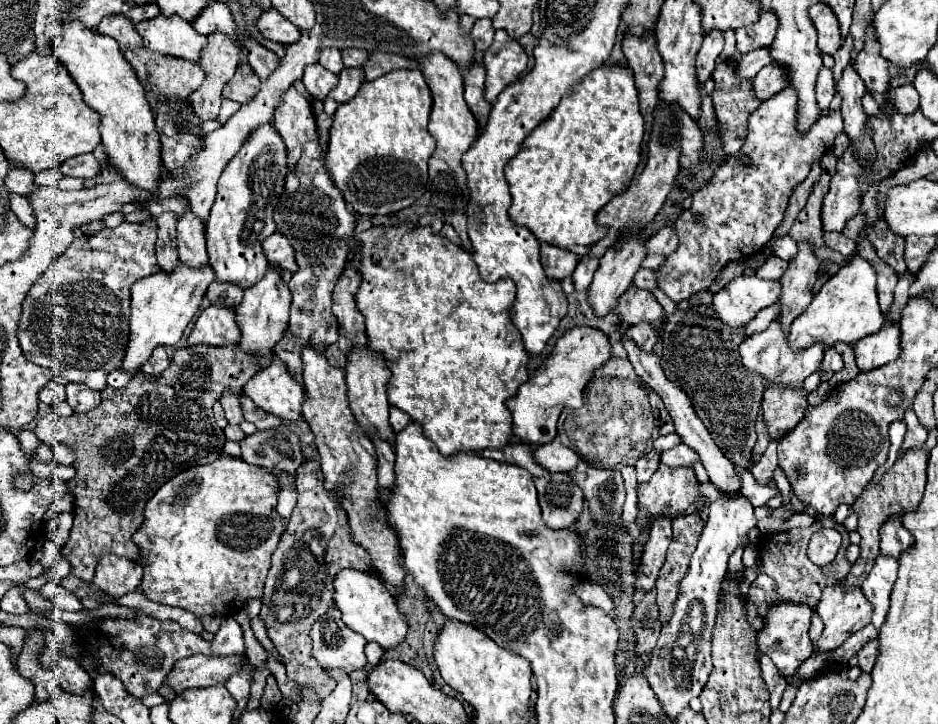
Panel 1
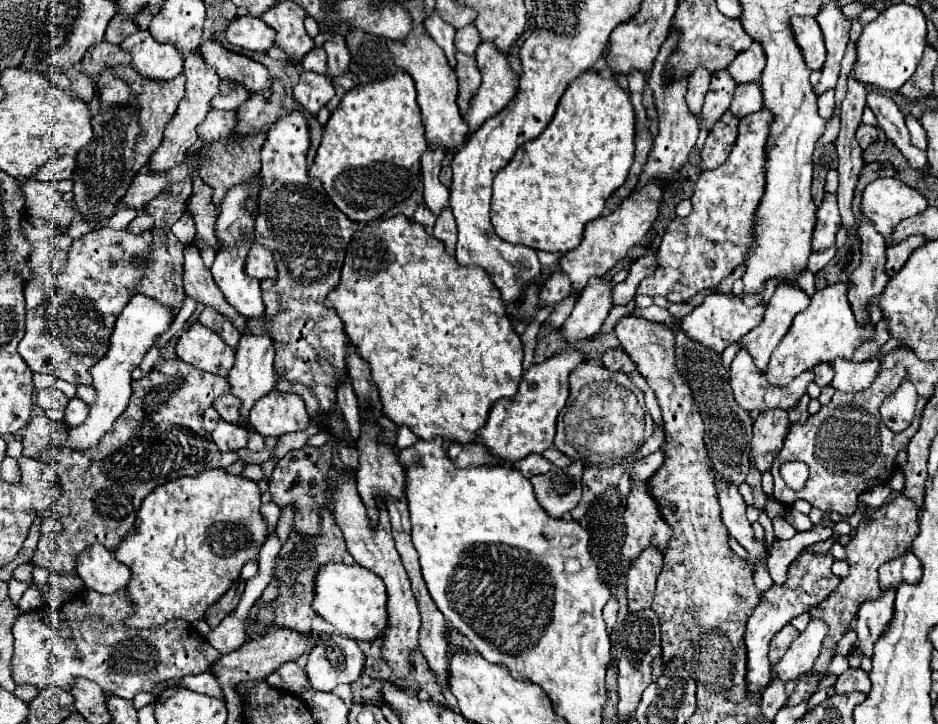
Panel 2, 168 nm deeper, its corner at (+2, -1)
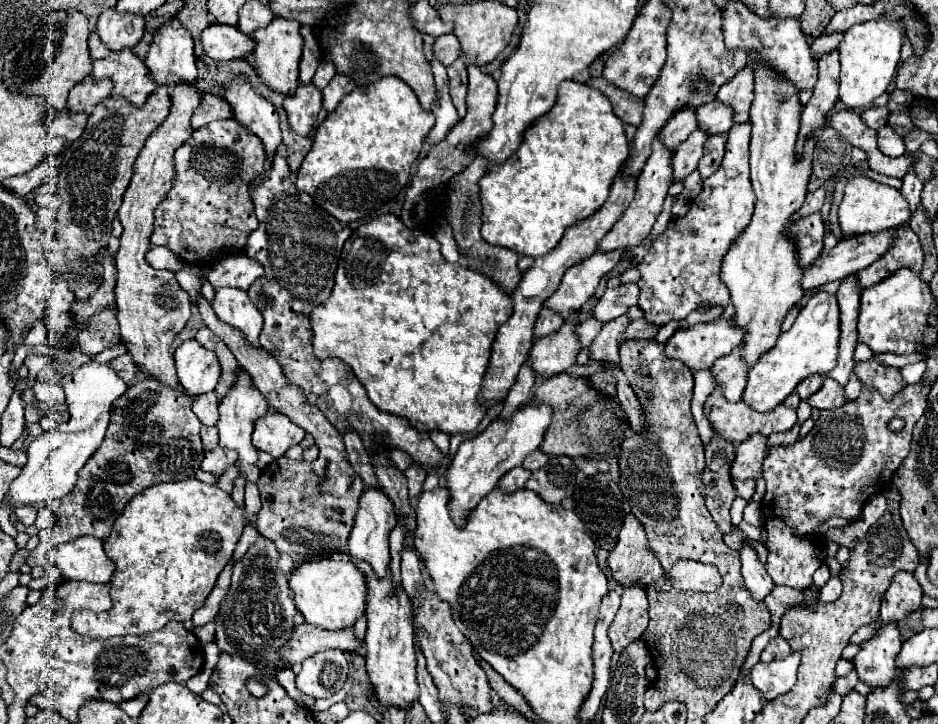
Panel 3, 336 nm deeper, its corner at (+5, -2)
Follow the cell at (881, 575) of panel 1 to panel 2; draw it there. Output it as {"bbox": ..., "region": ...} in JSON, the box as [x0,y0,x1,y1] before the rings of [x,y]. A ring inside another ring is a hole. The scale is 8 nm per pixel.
{"bbox":[854,590,894,658],"region":[[[884,590],[878,602],[864,602],[858,610],[854,630],[858,632],[858,650],[872,658],[874,642],[886,634],[894,618],[894,590]]]}

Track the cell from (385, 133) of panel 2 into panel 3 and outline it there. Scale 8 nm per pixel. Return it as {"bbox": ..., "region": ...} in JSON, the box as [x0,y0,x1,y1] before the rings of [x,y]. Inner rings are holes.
{"bbox":[295,77,435,223],"region":[[[383,77],[371,85],[355,87],[351,95],[345,95],[339,107],[327,115],[327,119],[317,127],[313,135],[313,147],[307,153],[295,185],[299,191],[307,191],[319,207],[323,207],[333,217],[343,223],[359,221],[373,211],[381,209],[385,203],[393,201],[409,183],[411,165],[421,153],[425,135],[435,123],[435,115],[423,111],[415,93],[401,79]]]}

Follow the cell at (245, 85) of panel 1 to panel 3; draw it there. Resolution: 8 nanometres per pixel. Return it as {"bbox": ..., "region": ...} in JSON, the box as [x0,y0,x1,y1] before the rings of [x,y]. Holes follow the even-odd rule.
{"bbox":[191,93,233,129],"region":[[[207,93],[207,95],[203,95],[201,105],[195,109],[195,113],[191,117],[191,125],[193,125],[193,129],[197,129],[197,127],[203,127],[215,119],[227,119],[231,115],[233,115],[231,105],[221,95]]]}

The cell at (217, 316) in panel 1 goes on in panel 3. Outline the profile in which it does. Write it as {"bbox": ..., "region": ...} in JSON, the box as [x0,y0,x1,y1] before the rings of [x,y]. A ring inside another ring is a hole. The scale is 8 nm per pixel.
{"bbox":[175,339,219,395],"region":[[[187,339],[175,349],[175,361],[177,377],[185,391],[189,391],[191,395],[201,395],[215,389],[215,383],[219,381],[219,359],[215,359],[215,351],[203,349],[203,345],[197,339]]]}

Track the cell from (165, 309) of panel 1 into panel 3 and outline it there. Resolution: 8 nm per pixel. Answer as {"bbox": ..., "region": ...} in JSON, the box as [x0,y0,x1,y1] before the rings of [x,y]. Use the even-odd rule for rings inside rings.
{"bbox":[7,359,127,507],"region":[[[89,359],[89,363],[81,365],[77,371],[63,375],[63,389],[71,419],[65,425],[59,425],[55,431],[45,431],[31,441],[27,449],[27,463],[21,475],[11,483],[11,491],[7,495],[11,507],[25,503],[41,505],[59,499],[73,489],[77,471],[99,449],[99,443],[103,443],[107,423],[111,421],[111,407],[127,391],[127,385],[123,379],[119,379],[119,373],[109,363],[97,363],[95,359]]]}

